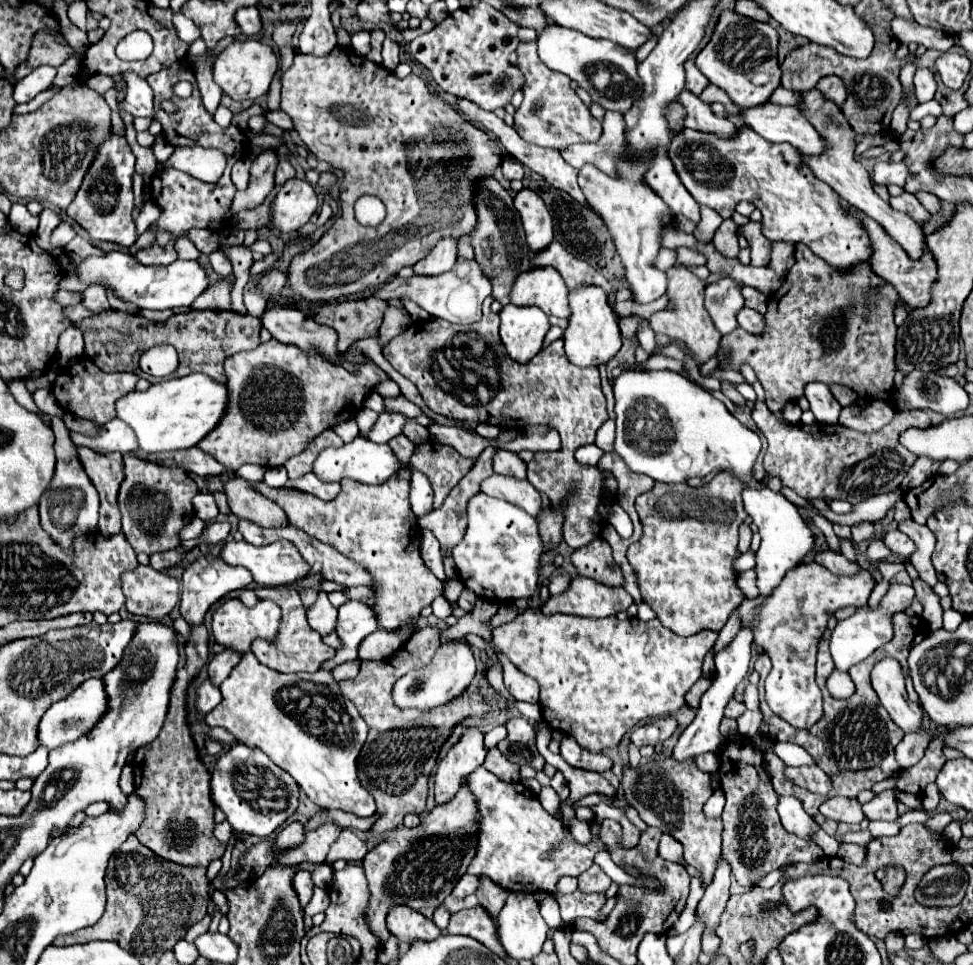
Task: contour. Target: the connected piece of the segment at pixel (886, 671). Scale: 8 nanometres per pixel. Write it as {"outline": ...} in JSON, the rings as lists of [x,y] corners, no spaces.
{"outline":[[[880,659],[872,669],[872,687],[878,693],[882,705],[894,719],[894,723],[904,733],[920,731],[922,711],[918,703],[908,699],[904,687],[904,673],[902,665],[896,659]]]}

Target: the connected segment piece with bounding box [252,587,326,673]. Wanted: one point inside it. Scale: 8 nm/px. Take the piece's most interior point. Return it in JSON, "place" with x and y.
{"place":[297,646]}

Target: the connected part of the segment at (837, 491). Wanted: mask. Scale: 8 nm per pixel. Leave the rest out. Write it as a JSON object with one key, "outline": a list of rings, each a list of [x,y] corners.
{"outline":[[[764,401],[754,403],[752,419],[758,431],[768,441],[768,449],[764,455],[764,469],[768,475],[780,477],[786,487],[790,487],[804,499],[844,499],[852,505],[872,495],[898,489],[908,469],[918,459],[900,443],[900,433],[910,427],[928,429],[934,425],[924,411],[896,413],[886,427],[872,433],[860,433],[844,425],[788,425],[778,419]]]}

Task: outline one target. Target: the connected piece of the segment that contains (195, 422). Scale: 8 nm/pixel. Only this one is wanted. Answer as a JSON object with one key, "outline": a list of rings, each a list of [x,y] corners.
{"outline":[[[204,373],[172,377],[152,385],[148,391],[130,391],[116,403],[118,419],[126,421],[146,453],[188,449],[198,445],[224,417],[228,407],[228,385],[210,379]]]}

